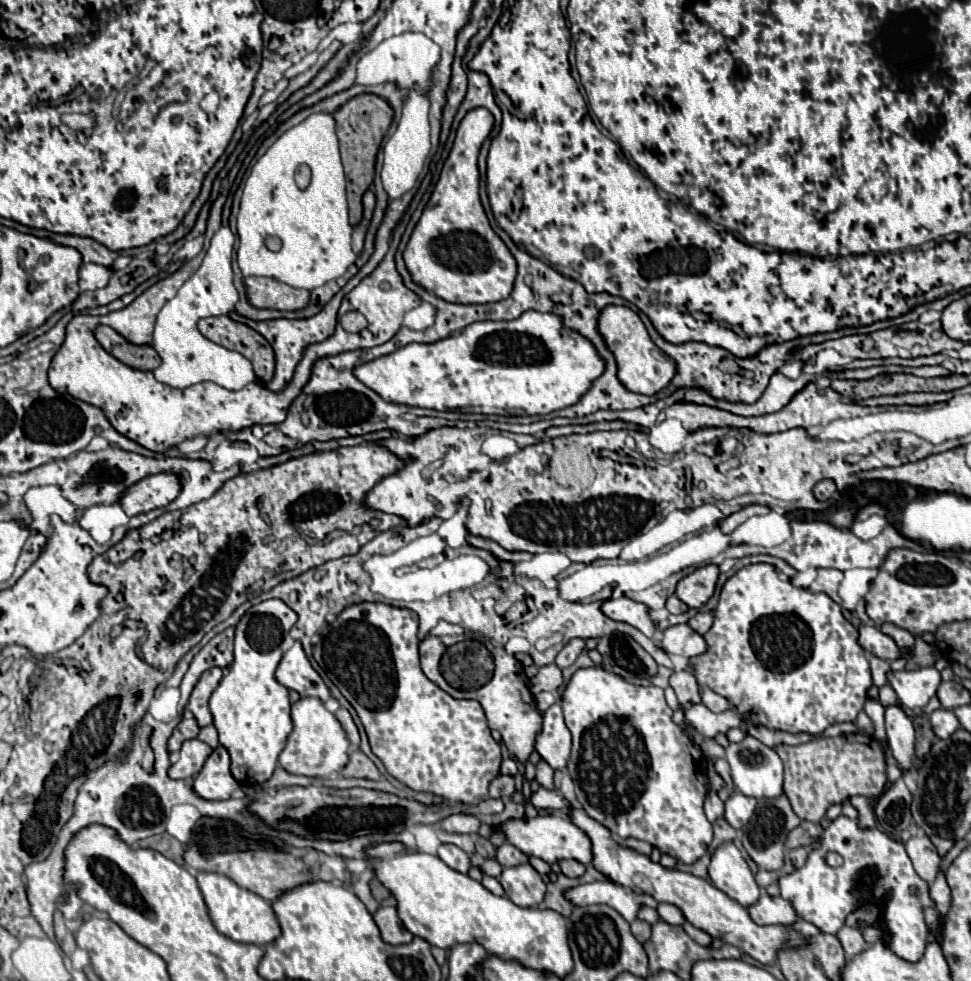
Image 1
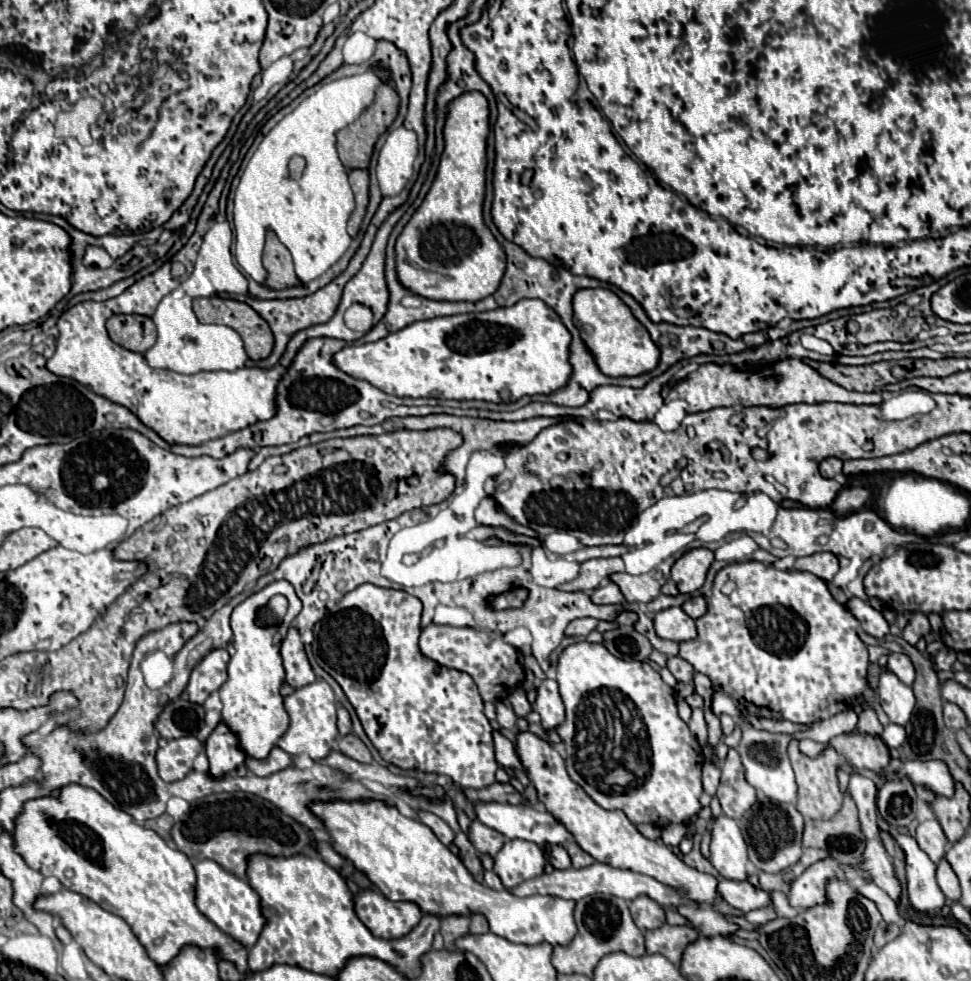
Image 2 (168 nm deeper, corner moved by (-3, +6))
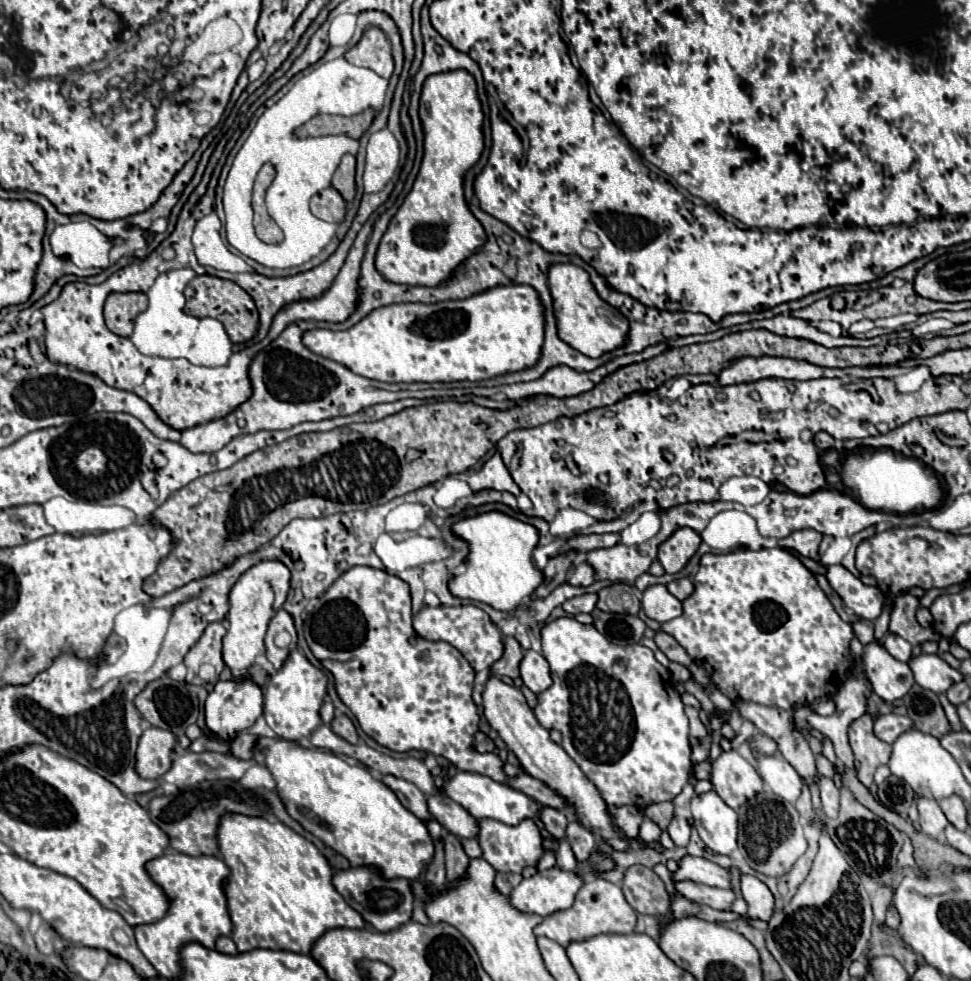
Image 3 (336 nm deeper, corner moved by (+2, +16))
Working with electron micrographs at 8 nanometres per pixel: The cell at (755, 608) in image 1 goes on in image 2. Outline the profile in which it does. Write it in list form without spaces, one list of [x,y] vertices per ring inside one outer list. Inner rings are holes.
[[[756,560],[738,562],[724,566],[716,574],[708,610],[696,618],[698,636],[680,642],[680,656],[690,662],[696,672],[706,674],[716,692],[732,696],[744,712],[814,724],[852,708],[866,692],[866,670],[870,660],[854,626],[858,626],[856,618],[846,606],[832,598],[826,582],[818,576],[798,570],[782,572]],[[728,580],[732,580],[736,588],[730,594],[724,594],[722,586]]]

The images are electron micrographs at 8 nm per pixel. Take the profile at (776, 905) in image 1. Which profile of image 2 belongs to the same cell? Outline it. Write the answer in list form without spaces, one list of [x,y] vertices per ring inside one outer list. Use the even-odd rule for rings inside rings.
[[[720,878],[718,886],[716,886],[716,894],[726,904],[730,904],[732,908],[736,908],[740,912],[750,912],[750,910],[770,904],[770,896],[762,888],[754,888],[748,880],[738,882],[738,880]]]

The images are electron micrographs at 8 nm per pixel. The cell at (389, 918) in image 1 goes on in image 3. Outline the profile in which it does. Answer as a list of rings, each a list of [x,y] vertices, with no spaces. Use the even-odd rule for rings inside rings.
[[[363,866],[363,868],[349,868],[349,870],[335,872],[333,884],[335,884],[337,892],[345,898],[345,902],[351,908],[355,908],[365,918],[365,922],[369,922],[379,932],[397,930],[399,926],[403,926],[411,920],[415,896],[413,896],[409,882],[403,878],[383,880],[383,878],[379,878],[379,874],[373,868]]]

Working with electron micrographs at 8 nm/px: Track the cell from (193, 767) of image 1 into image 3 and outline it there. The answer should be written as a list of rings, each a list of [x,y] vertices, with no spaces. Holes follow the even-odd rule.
[[[149,728],[143,732],[137,748],[137,772],[143,778],[159,778],[169,772],[173,760],[173,750],[177,746],[177,736],[161,728]]]

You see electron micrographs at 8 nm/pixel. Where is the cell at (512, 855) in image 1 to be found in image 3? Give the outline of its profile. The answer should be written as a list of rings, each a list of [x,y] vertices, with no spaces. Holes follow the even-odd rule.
[[[435,794],[435,796],[427,796],[427,804],[431,814],[435,816],[435,820],[445,826],[451,834],[459,836],[459,838],[475,838],[477,840],[477,820],[473,816],[469,816],[469,812],[465,812],[465,808],[461,808],[461,804],[449,800],[443,794]]]

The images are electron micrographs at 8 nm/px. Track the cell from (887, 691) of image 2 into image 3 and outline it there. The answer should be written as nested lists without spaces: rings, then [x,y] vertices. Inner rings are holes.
[[[877,642],[865,646],[863,664],[865,664],[865,674],[873,686],[873,692],[889,704],[901,700],[915,684],[909,664],[895,660]]]

